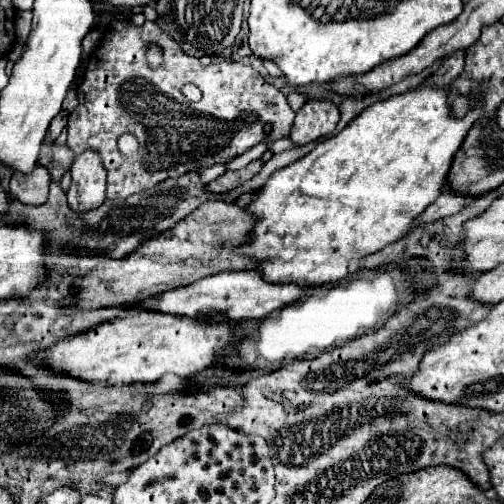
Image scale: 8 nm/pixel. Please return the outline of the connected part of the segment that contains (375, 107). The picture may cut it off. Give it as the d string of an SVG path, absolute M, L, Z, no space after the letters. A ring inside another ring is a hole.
M421 84L411 92L379 100L365 108L339 134L319 142L305 158L273 174L259 190L257 200L249 204L249 212L257 216L257 226L249 244L239 252L255 256L261 262L257 268L269 282L321 286L345 278L351 260L361 260L405 238L413 222L443 192L457 150L473 124L485 114L483 102L477 102L483 100L483 96L477 96L477 90L469 96L471 108L463 118L453 116L449 96L449 86Z

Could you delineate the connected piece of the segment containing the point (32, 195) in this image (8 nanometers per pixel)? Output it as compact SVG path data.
M37 164L31 174L13 172L9 180L9 192L13 194L13 198L25 204L43 204L49 194L49 184L51 184L49 170Z

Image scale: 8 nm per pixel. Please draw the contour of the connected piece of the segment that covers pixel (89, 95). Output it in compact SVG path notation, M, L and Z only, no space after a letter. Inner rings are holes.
M115 18L105 32L101 46L89 58L85 76L81 86L77 88L79 106L67 118L67 144L79 156L87 148L95 148L103 164L107 168L107 198L109 200L123 200L135 192L141 192L165 178L177 178L185 172L207 168L213 164L227 164L229 160L237 158L257 142L265 140L265 130L271 126L269 140L277 140L289 136L295 112L289 108L287 98L269 84L263 76L259 76L253 68L239 64L239 62L217 62L203 66L197 58L187 56L177 42L173 42L155 22L145 22L143 26L135 26L129 18ZM147 42L155 42L165 50L165 62L161 68L151 70L145 60ZM183 84L195 84L203 98L199 102L189 102L181 88ZM121 134L135 134L141 144L141 160L127 162L119 150L115 150L117 138Z

